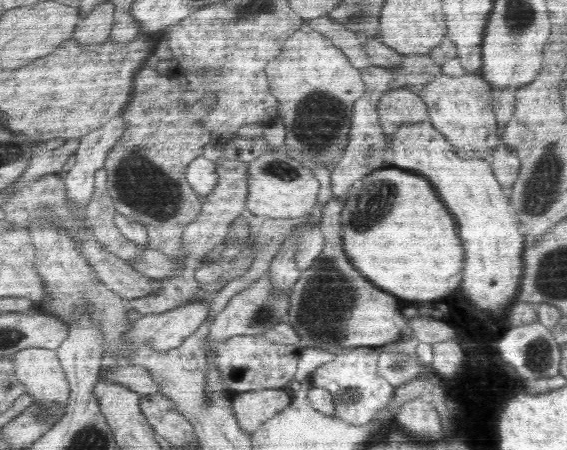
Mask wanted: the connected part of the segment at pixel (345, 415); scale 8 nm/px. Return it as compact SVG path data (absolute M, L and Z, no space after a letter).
M361 346L355 349L345 349L343 353L336 353L333 361L320 365L312 375L312 386L326 389L332 395L336 404L336 417L349 425L362 426L373 420L377 413L386 407L394 394L394 387L384 377L379 375L377 369L378 355L375 348Z

